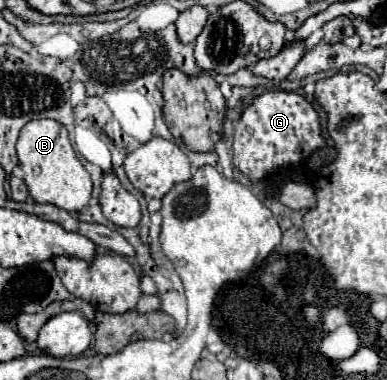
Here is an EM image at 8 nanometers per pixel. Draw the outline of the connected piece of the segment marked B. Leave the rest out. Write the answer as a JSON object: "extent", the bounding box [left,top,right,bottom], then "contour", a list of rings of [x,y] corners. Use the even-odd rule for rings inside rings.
{"extent":[17,120,93,212],"contour":[[[55,120],[29,122],[19,134],[17,156],[19,156],[19,166],[25,172],[29,194],[35,202],[53,204],[69,212],[81,212],[81,208],[89,204],[93,190],[91,176],[79,162],[69,142],[69,134],[61,124],[57,124]]]}

